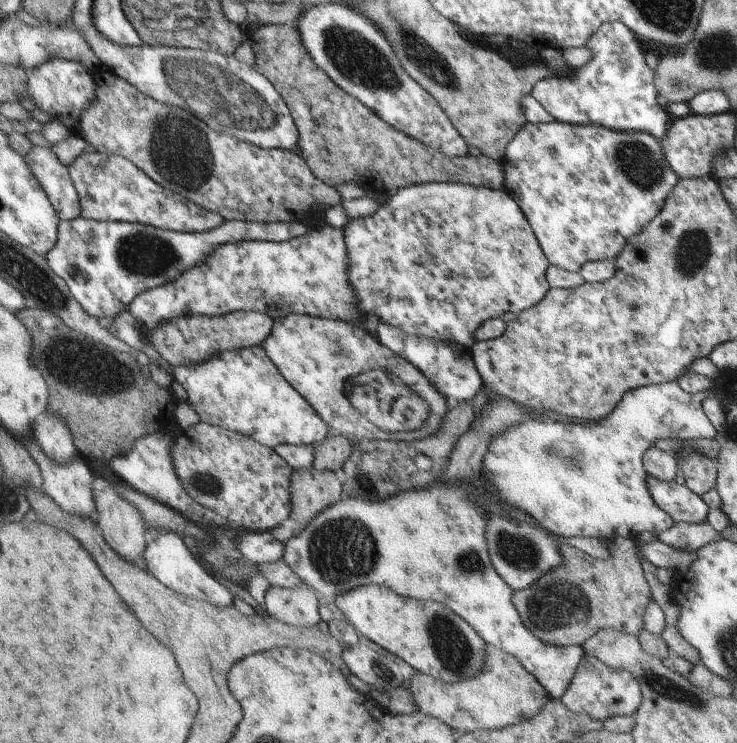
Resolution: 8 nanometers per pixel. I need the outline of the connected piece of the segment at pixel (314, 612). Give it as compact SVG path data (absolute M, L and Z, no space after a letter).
M271 586L264 604L277 620L297 627L316 627L321 621L318 593L308 586L294 588Z

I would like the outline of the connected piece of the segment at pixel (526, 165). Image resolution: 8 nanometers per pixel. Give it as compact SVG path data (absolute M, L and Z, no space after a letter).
M552 121L549 123L528 123L520 128L513 140L507 146L506 157L502 160L506 167L506 185L502 189L508 191L522 208L528 222L534 228L536 238L542 244L543 250L550 259L551 264L578 273L586 262L613 261L623 252L624 245L630 237L635 237L646 225L655 220L658 213L663 210L667 197L670 196L674 186L678 184L678 175L666 160L666 154L659 140L648 133L640 131L613 131L598 125L576 126L570 123Z

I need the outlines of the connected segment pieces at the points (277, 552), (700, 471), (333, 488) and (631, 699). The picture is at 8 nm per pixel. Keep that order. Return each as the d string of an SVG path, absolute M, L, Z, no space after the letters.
M243 530L237 537L237 546L248 562L273 563L283 558L285 544L276 540L271 531Z
M698 451L680 457L677 460L677 467L684 476L685 485L697 495L706 494L717 485L718 466L716 462Z
M313 466L294 470L290 517L306 528L312 518L344 494L342 480L340 472L319 471Z
M583 655L580 674L576 674L561 701L576 714L586 713L592 719L605 721L615 716L630 716L638 712L643 702L642 685L629 670L609 667L599 659Z

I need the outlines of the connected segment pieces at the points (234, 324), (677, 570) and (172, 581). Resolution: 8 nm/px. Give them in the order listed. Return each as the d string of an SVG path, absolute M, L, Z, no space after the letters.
M128 308L126 309L120 316L115 318L114 322L111 324L111 327L109 328L112 331L112 334L115 334L119 339L124 340L124 342L127 342L132 346L134 352L137 352L139 350L143 350L145 354L149 357L151 362L154 362L156 365L161 366L164 368L172 377L172 380L175 380L175 377L173 376L173 370L175 366L178 365L193 365L194 363L201 363L202 361L210 361L212 357L219 357L220 353L228 352L234 349L246 349L248 347L253 347L254 345L262 345L270 336L271 330L274 328L274 322L275 319L273 319L270 315L264 314L264 313L257 313L256 311L234 311L233 313L227 314L227 315L220 315L217 317L208 317L204 315L188 315L187 317L182 317L173 321L170 321L169 323L164 323L163 325L160 325L159 327L156 327L155 329L152 329L151 331L146 331L148 333L151 333L153 343L152 345L145 345L140 341L140 334L142 334L143 329L141 324L132 316L132 311Z
M652 541L641 547L636 546L636 556L637 552L645 556L658 569L665 570L673 577L687 571L697 559L697 551L677 549L662 541Z
M156 527L155 531L148 533L147 536L148 541L143 552L146 567L164 586L188 598L200 599L217 607L232 606L234 598L230 591L194 558L177 532Z

